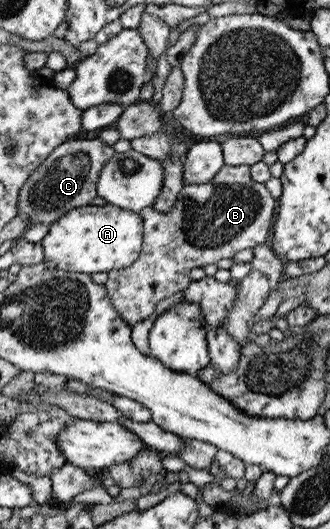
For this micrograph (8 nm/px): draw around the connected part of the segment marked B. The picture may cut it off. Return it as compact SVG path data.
M225 165L217 171L217 173L203 185L184 185L178 193L176 202L174 206L167 212L155 211L152 206L144 207L138 212L142 221L142 244L140 247L139 255L135 261L132 261L127 267L122 267L117 271L111 270L107 272L107 280L102 284L106 289L106 294L108 295L109 301L115 309L116 313L121 316L121 319L129 326L135 325L138 321L145 319L151 315L154 311L155 303L169 297L177 291L182 291L188 286L190 279L188 278L188 273L193 267L203 267L208 263L214 263L219 261L219 259L232 259L233 254L241 249L249 249L255 247L257 244L263 244L265 237L269 235L269 227L271 227L271 219L273 219L273 211L275 211L275 198L271 197L264 183L254 182L250 178L250 166L237 166L237 165Z

